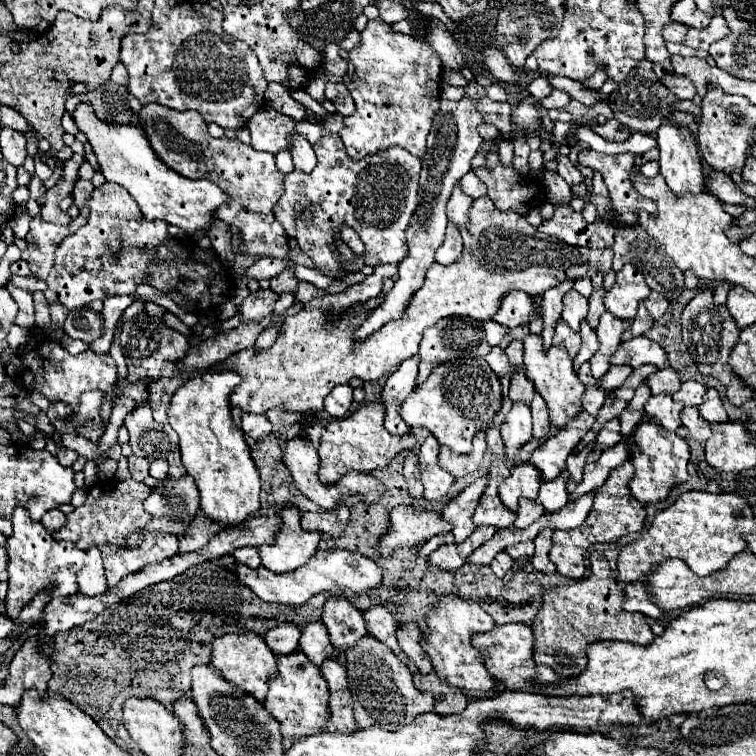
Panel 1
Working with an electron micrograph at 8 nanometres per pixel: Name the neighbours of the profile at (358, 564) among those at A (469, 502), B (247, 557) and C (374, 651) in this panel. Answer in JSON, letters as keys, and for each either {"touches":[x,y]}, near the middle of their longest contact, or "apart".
{"A":"apart","B":{"touches":[247,565]},"C":"apart"}

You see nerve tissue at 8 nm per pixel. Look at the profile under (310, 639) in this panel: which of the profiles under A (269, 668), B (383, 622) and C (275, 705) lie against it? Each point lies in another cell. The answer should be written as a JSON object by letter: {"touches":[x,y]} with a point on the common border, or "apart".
{"A":"apart","B":"apart","C":{"touches":[308,657]}}

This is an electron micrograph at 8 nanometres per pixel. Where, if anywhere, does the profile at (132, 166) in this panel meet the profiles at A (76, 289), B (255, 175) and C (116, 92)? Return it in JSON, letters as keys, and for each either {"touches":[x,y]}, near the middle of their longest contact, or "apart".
{"A":{"touches":[136,203]},"B":{"touches":[180,173]},"C":{"touches":[97,114]}}

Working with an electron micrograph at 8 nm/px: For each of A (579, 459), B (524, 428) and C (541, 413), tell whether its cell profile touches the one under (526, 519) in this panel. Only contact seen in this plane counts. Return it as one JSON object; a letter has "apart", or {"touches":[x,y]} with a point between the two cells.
{"A":"apart","B":"apart","C":"apart"}

